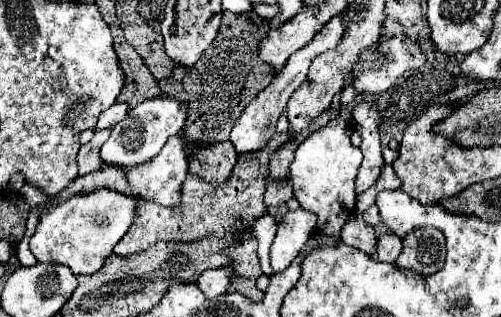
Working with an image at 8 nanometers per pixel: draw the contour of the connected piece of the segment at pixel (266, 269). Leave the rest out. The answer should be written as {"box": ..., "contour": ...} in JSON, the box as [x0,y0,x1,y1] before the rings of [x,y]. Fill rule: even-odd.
{"box":[255,214,277,276],"contour":[[[269,214],[255,222],[255,234],[257,234],[257,242],[259,242],[257,256],[259,256],[259,262],[261,262],[261,270],[267,276],[273,274],[271,266],[269,266],[269,248],[273,244],[275,232],[277,232],[277,224],[275,224],[275,220]]]}

